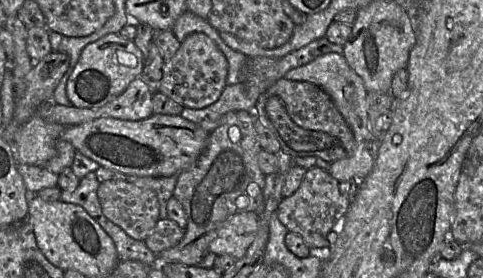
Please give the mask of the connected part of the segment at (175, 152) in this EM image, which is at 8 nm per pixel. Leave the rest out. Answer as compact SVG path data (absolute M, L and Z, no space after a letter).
M153 114L139 121L98 118L78 125L65 126L60 139L69 142L84 156L101 167L139 177L169 177L189 169L204 151L209 133L180 115Z

